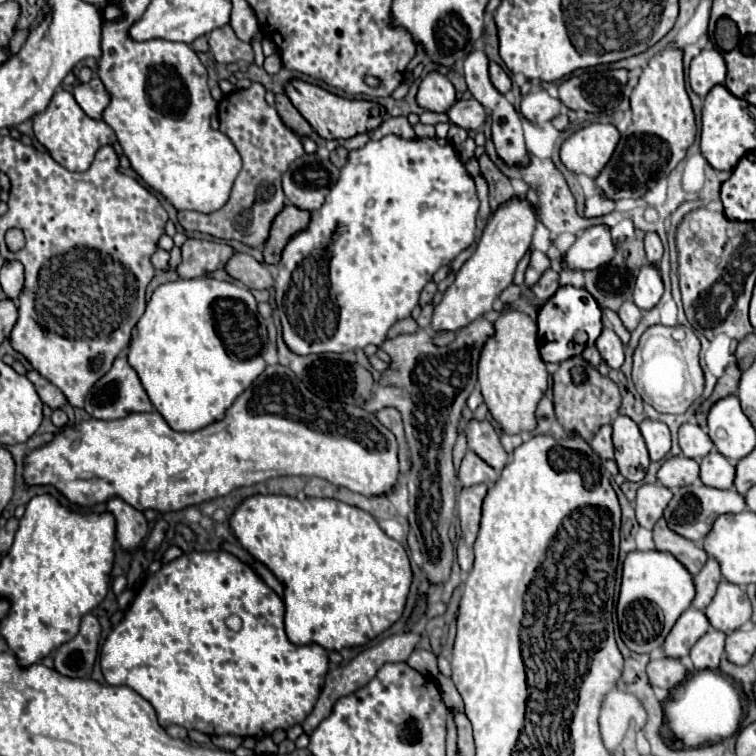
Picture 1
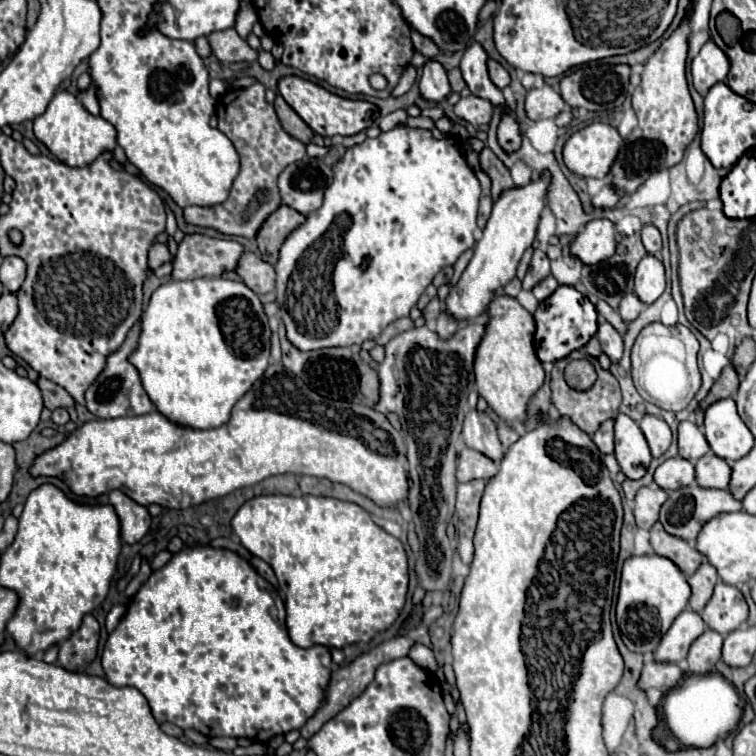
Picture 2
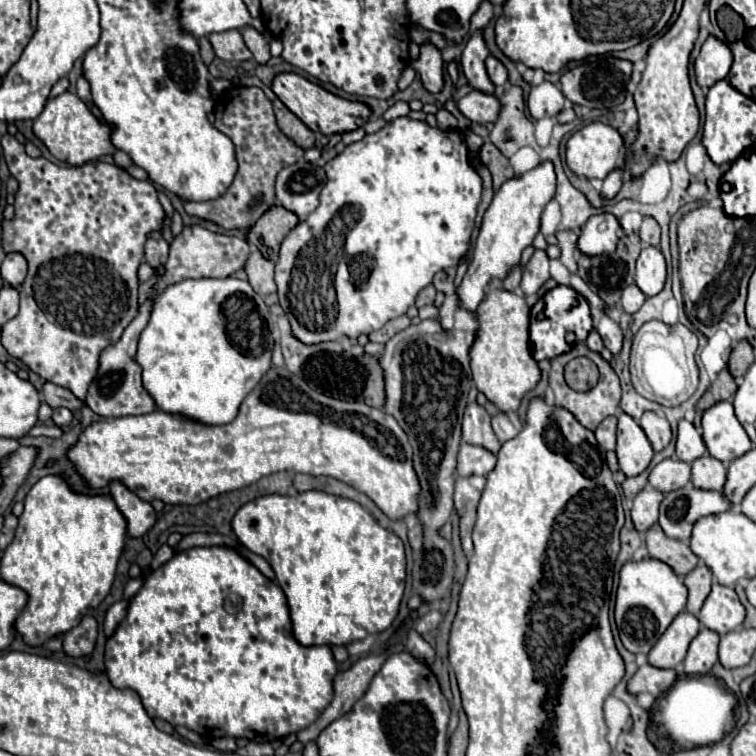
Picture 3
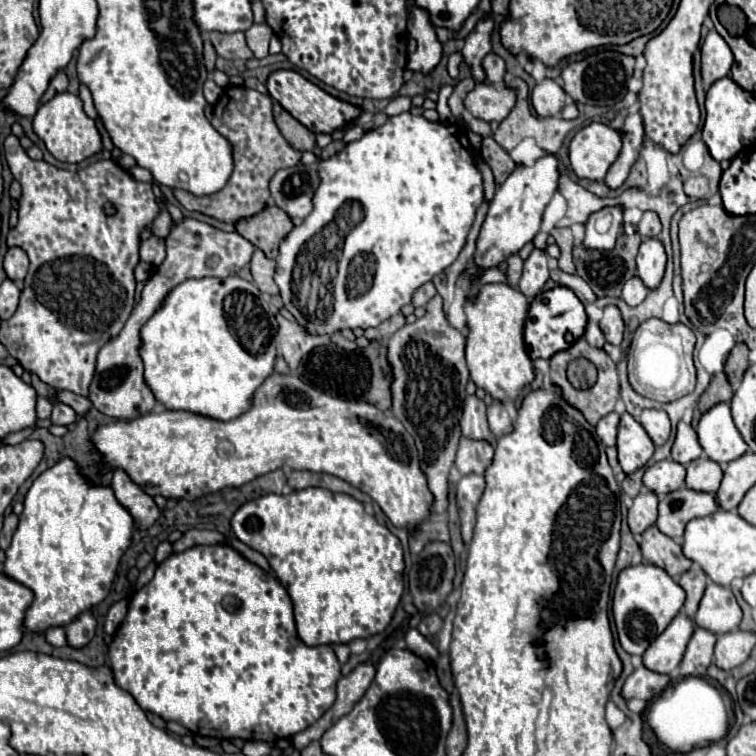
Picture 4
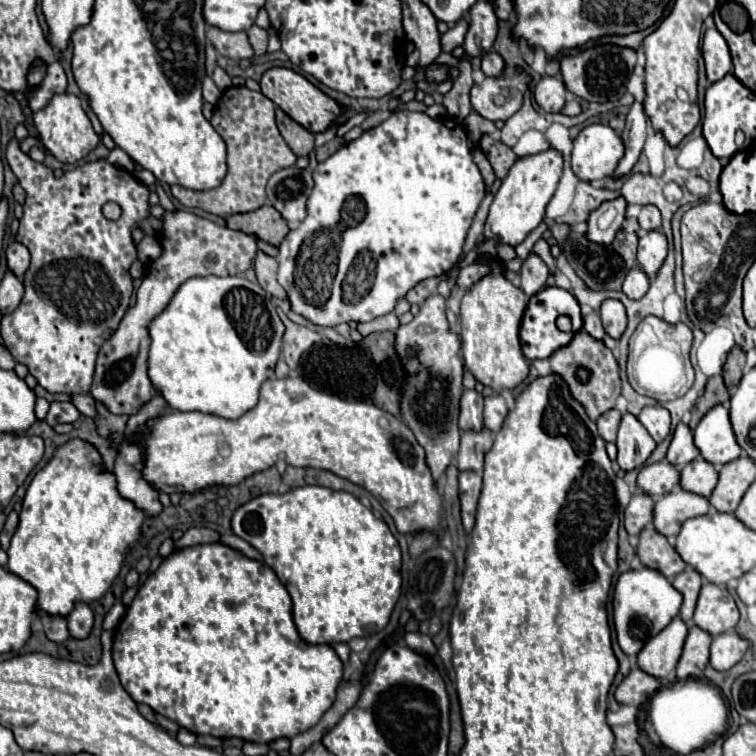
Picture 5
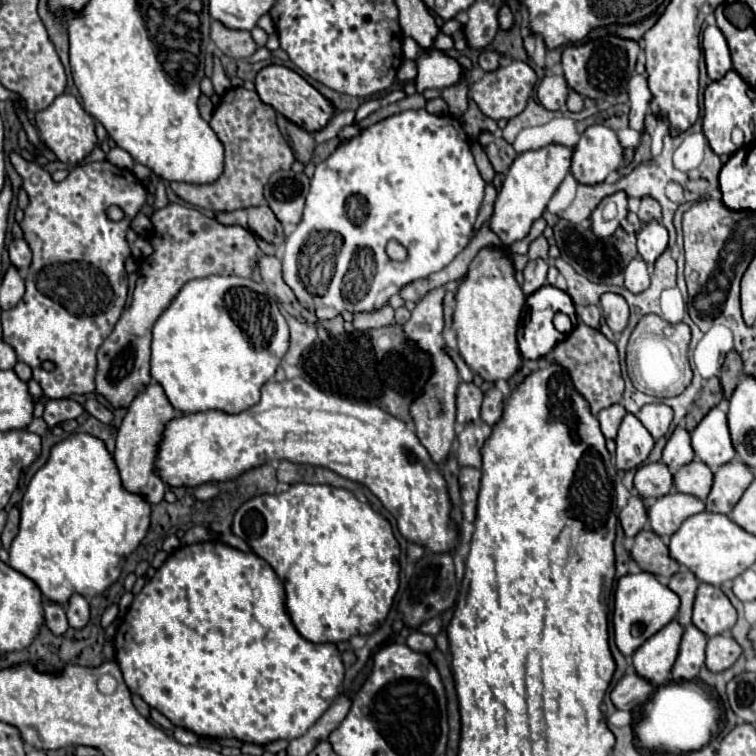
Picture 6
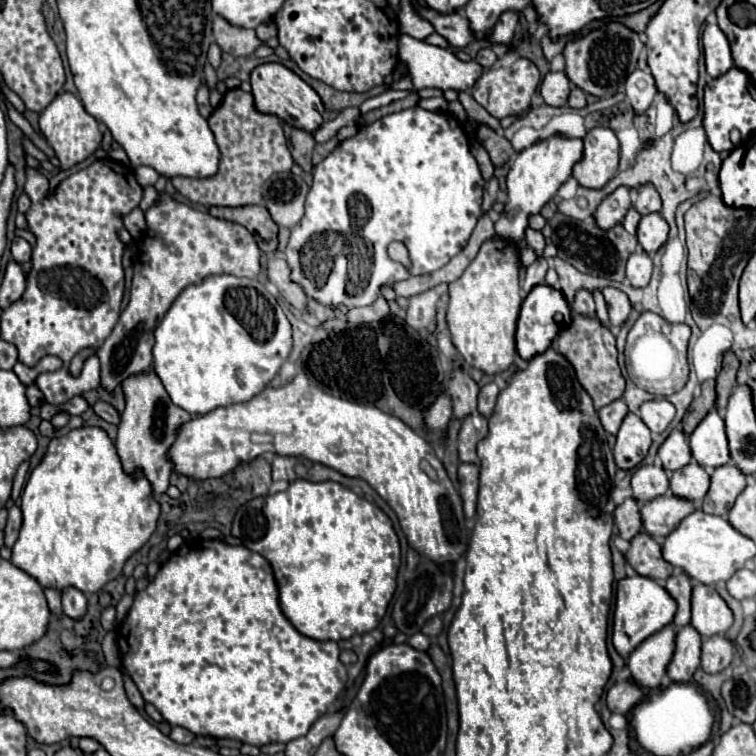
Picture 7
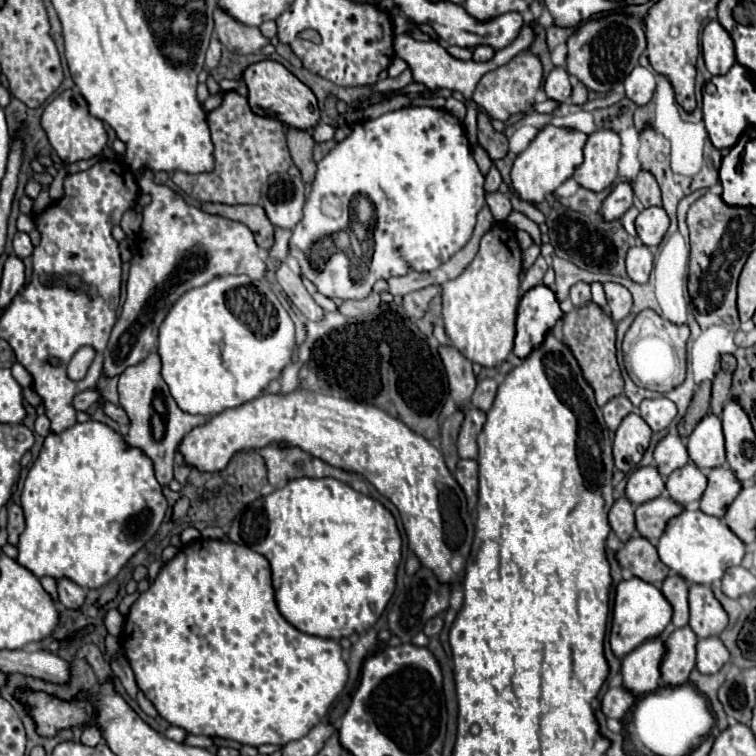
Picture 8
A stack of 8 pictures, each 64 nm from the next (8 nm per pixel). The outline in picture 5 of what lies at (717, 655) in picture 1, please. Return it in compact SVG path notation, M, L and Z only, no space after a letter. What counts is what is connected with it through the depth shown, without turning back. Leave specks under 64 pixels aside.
M690 626L686 644L684 644L684 652L680 656L676 674L680 680L684 678L702 678L706 664L710 662L710 642L712 636L706 634L702 628L698 626Z

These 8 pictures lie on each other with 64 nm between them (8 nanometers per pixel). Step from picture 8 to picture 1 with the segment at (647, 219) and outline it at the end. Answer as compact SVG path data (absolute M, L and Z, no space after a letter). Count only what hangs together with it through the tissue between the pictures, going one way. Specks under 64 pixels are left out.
M650 264L642 266L636 280L636 288L634 288L634 304L644 312L652 310L658 304L662 292L664 292L664 286L662 286L658 268Z

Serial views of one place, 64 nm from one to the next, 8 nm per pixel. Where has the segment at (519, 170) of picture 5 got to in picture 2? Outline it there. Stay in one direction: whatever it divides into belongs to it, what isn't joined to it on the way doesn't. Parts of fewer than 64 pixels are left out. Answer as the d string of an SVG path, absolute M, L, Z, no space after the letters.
M544 172L542 176L538 176L538 180L526 184L522 188L512 188L508 192L502 192L502 196L494 202L494 208L486 222L484 234L476 242L472 260L468 262L460 280L450 288L446 300L444 300L444 314L452 316L458 322L478 318L480 314L484 314L488 310L488 304L492 302L494 294L498 290L502 290L516 276L516 266L518 266L524 250L530 248L534 242L536 226L538 226L540 214L544 210L548 182L550 182L550 176L548 176L548 172Z

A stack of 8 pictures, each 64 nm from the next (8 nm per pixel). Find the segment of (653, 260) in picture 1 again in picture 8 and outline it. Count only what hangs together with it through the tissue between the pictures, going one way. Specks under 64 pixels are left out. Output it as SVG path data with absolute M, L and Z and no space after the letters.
M640 172L634 182L632 182L632 188L634 188L634 196L642 202L642 206L660 206L662 200L660 200L660 188L654 180L654 176L650 172Z

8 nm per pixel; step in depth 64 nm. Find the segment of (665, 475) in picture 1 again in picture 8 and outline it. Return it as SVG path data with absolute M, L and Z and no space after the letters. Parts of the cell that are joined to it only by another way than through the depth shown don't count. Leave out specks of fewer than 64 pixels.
M644 466L630 474L626 484L626 498L632 504L644 504L648 500L658 498L666 490L664 478L658 474L656 466Z

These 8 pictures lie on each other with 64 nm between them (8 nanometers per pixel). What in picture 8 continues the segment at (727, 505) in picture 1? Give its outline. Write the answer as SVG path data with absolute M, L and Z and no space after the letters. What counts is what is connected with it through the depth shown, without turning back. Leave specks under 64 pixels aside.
M658 496L636 508L636 528L644 538L656 542L662 536L662 530L666 530L666 522L680 512L682 506L678 502L668 496Z

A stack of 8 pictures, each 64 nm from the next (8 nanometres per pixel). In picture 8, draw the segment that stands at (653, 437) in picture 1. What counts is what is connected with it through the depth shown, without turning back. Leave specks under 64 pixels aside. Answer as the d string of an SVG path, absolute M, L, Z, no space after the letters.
M662 396L662 398L650 398L650 400L644 400L640 404L640 416L644 418L644 422L654 432L660 432L660 430L668 428L668 424L674 420L676 406L666 396Z

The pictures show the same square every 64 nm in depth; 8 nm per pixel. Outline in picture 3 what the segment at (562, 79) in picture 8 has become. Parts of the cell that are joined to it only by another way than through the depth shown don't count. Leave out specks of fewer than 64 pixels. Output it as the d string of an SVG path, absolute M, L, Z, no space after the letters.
M542 82L540 86L534 86L528 96L528 110L534 120L556 116L564 108L564 94L560 88L556 88L552 82Z

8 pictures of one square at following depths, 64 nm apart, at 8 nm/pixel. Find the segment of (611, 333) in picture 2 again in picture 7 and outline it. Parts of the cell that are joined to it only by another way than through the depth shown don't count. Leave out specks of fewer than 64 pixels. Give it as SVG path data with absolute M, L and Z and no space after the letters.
M604 288L602 290L606 306L608 306L608 314L610 314L610 324L614 328L622 326L630 314L630 302L628 296L616 288Z

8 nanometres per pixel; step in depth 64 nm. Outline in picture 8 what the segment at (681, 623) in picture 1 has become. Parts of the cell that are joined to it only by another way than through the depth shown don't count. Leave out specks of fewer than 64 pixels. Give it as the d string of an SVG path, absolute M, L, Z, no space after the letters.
M662 636L652 638L650 642L642 642L642 646L634 648L622 660L624 686L638 696L656 690L662 678L660 666L664 654L666 654L666 644Z

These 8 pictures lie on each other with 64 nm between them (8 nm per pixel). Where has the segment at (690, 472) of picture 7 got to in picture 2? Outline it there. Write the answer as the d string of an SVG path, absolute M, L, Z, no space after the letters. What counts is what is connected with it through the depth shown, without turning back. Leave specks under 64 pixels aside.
M708 452L696 462L696 480L704 488L728 488L732 468L724 458Z

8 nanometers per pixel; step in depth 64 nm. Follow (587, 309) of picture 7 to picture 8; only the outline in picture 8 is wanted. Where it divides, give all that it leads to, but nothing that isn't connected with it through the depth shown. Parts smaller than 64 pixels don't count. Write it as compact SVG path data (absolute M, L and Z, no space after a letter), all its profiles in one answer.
M578 282L572 286L570 290L570 300L574 304L574 308L578 306L586 306L586 302L592 302L592 296L590 296L590 286L586 282Z

